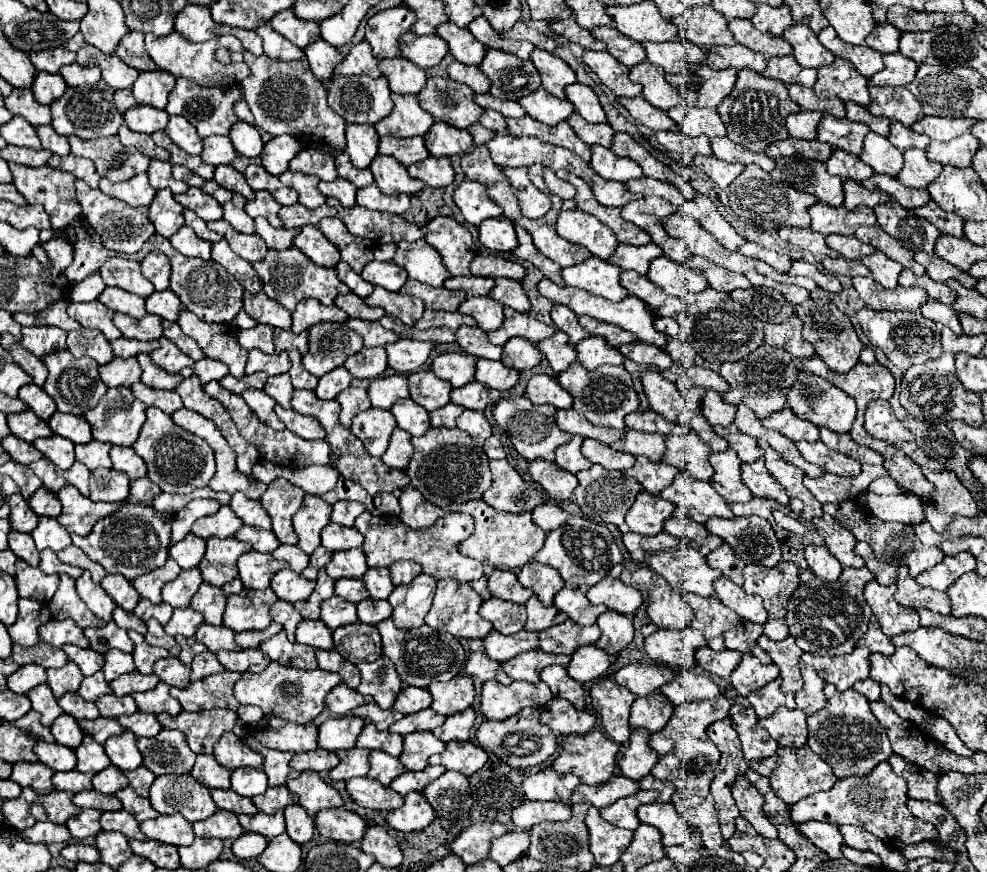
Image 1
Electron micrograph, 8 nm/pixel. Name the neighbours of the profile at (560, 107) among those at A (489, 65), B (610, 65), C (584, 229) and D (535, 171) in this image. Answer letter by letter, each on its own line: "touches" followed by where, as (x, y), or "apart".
A: touches (529, 93)
B: apart
C: apart
D: apart

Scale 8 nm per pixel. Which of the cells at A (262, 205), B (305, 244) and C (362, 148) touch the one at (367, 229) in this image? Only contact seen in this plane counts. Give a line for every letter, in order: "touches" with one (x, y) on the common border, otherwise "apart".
A: apart
B: apart
C: apart

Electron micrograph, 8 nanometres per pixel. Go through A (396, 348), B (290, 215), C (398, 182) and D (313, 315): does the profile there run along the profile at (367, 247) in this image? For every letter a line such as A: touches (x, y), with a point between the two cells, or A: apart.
A: apart
B: touches (325, 217)
C: apart
D: apart

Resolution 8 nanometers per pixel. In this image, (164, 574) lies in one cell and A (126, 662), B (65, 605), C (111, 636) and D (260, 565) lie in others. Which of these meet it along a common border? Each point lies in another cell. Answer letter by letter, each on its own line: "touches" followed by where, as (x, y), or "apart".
A: apart
B: apart
C: apart
D: apart

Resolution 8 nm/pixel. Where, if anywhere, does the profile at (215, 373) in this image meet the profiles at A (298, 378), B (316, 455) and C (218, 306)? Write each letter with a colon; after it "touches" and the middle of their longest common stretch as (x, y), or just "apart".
A: apart
B: touches (210, 381)
C: apart

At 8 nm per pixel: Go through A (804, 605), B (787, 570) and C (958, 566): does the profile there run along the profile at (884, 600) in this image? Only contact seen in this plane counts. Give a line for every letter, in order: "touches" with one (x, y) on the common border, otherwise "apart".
A: touches (865, 599)
B: apart
C: apart

